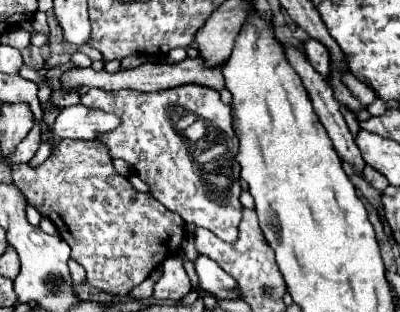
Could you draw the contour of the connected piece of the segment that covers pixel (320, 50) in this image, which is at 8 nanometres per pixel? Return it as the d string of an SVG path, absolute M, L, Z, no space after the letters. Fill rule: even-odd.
M313 38L305 40L305 42L303 42L303 48L305 48L307 60L311 62L311 66L313 66L319 74L323 74L323 78L327 78L327 76L329 76L329 52L327 52L327 48L325 48L321 42L313 40Z

